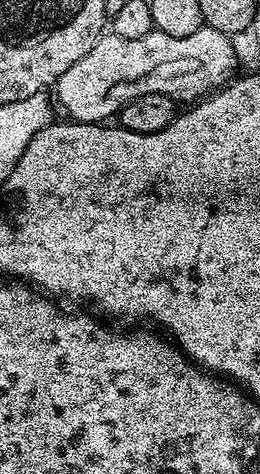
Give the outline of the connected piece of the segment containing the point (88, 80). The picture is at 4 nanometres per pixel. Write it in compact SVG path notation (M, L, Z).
M200 27L191 37L171 37L167 33L153 30L147 37L138 39L124 39L112 33L102 34L101 38L63 77L59 77L55 84L55 103L66 111L68 118L75 123L99 123L118 114L121 108L127 106L135 97L143 97L143 93L163 93L167 97L177 100L181 105L192 105L215 91L220 91L226 83L238 74L237 51L233 48L234 40L228 35L219 33L219 29Z

